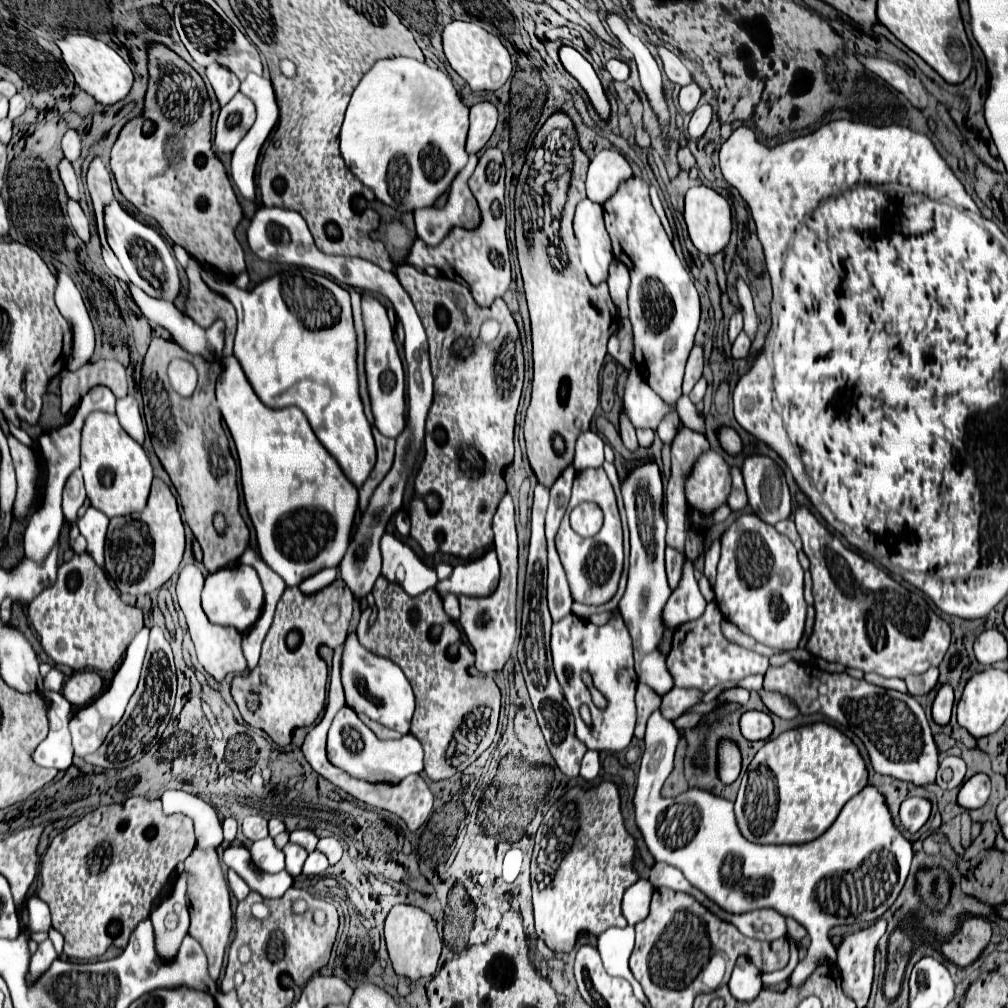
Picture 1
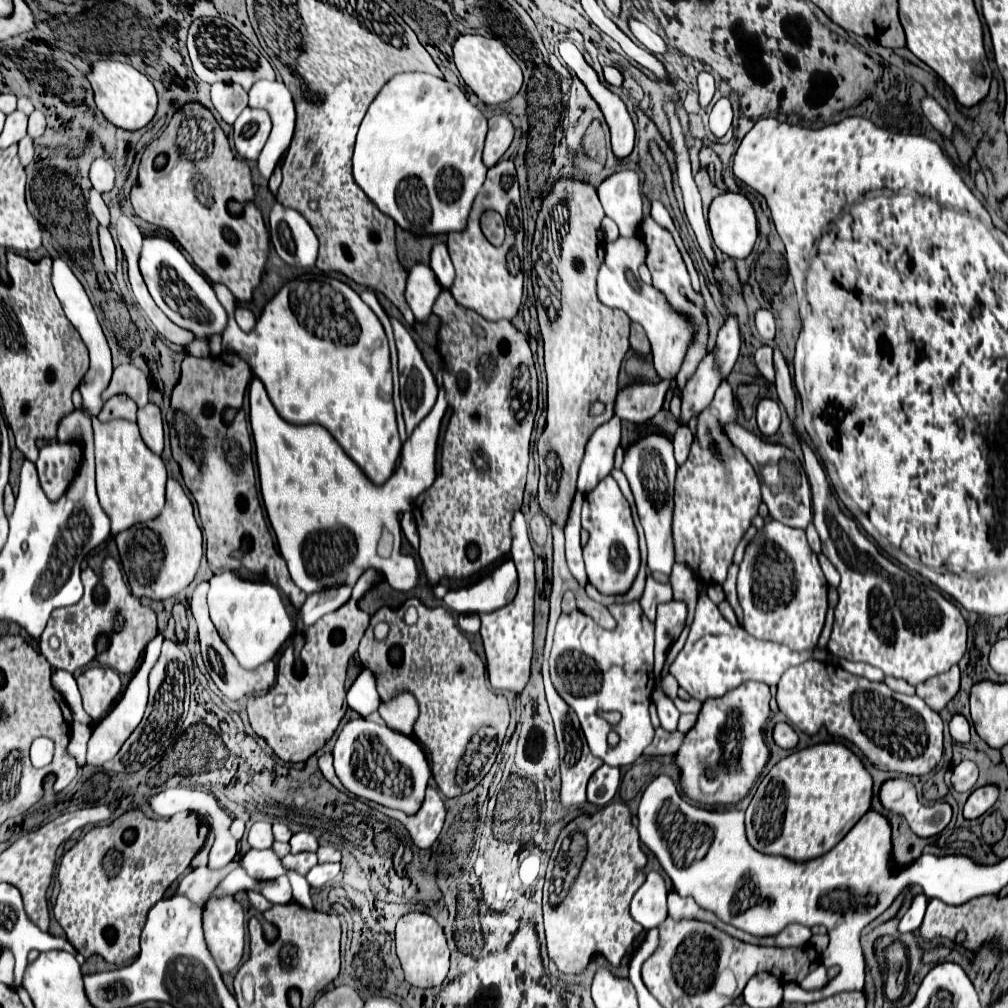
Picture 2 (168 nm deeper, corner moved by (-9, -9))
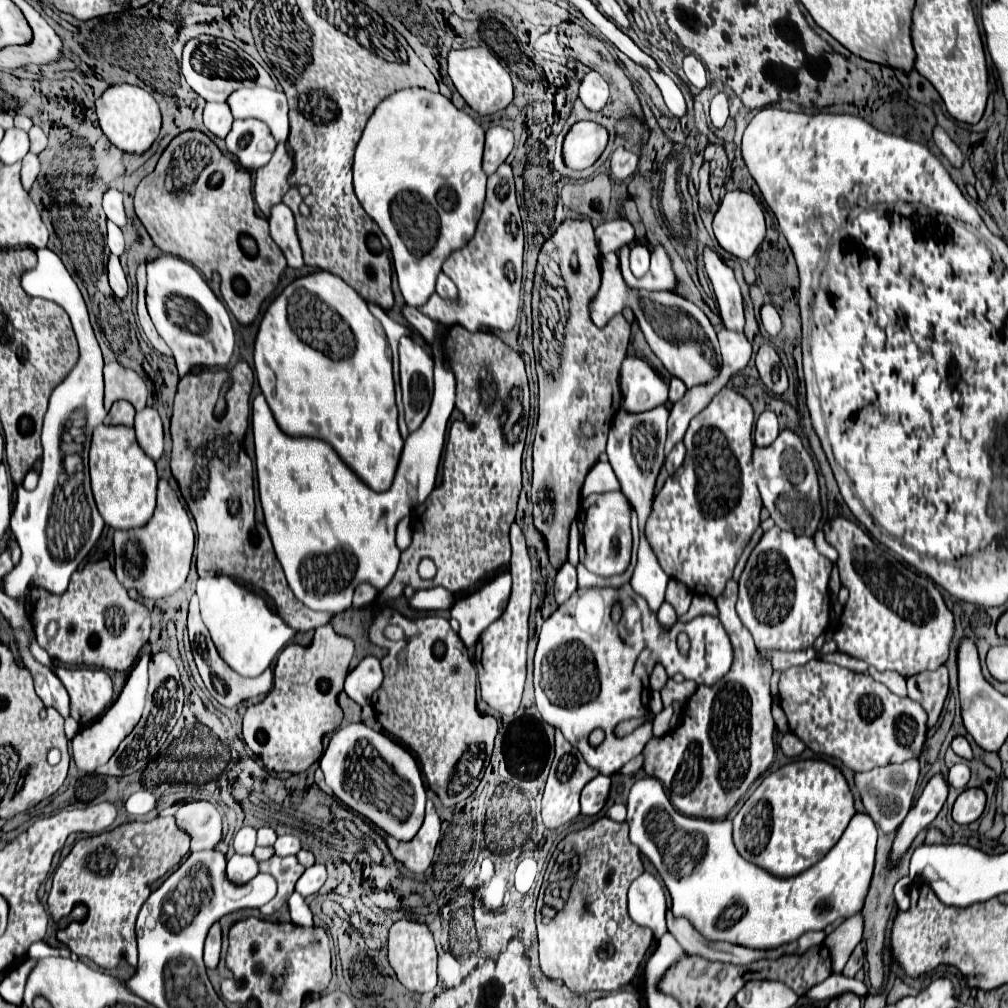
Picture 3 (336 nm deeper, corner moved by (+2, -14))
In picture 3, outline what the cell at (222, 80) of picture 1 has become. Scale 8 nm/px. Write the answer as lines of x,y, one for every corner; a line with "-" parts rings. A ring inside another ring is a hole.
207,102
205,110
203,110
203,122
205,126
219,138
225,138
231,130
231,122
233,122
233,114
227,102
219,104
219,102

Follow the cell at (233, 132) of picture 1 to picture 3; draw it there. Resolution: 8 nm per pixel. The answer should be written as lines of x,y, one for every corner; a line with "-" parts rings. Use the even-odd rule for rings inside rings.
235,120
225,142
227,150
237,156
245,170
259,170
275,150
273,136
261,120

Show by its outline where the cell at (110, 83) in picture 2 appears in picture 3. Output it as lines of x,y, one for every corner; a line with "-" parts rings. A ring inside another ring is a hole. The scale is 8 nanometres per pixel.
111,84
97,100
97,118
103,134
123,152
135,152
143,154
157,138
159,128
161,128
161,114
157,108
157,102
153,96
133,84

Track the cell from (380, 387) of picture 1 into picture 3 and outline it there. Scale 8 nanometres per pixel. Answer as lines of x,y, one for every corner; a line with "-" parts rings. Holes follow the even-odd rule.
411,338
399,340
399,374
403,392
405,424
409,432
425,420
433,394
433,358

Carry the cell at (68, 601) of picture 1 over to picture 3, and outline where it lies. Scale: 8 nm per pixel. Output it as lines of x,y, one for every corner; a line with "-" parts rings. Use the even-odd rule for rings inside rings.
107,560
87,564
81,572
75,572
69,590
61,598
53,598
53,594
45,594
45,590
31,590
27,600
39,646
61,666
93,666
123,672
135,664
141,646
149,640
149,610
127,596
127,590
117,582
-
51,620
59,624
59,632
53,640
45,636
45,626

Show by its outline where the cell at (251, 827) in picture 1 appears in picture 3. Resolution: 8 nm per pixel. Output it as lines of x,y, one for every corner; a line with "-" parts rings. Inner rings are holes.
251,826
241,828
241,830
235,834
235,838
233,838
233,848
235,848
235,852
253,854
253,848
255,848
255,834
257,834
257,830
251,828

